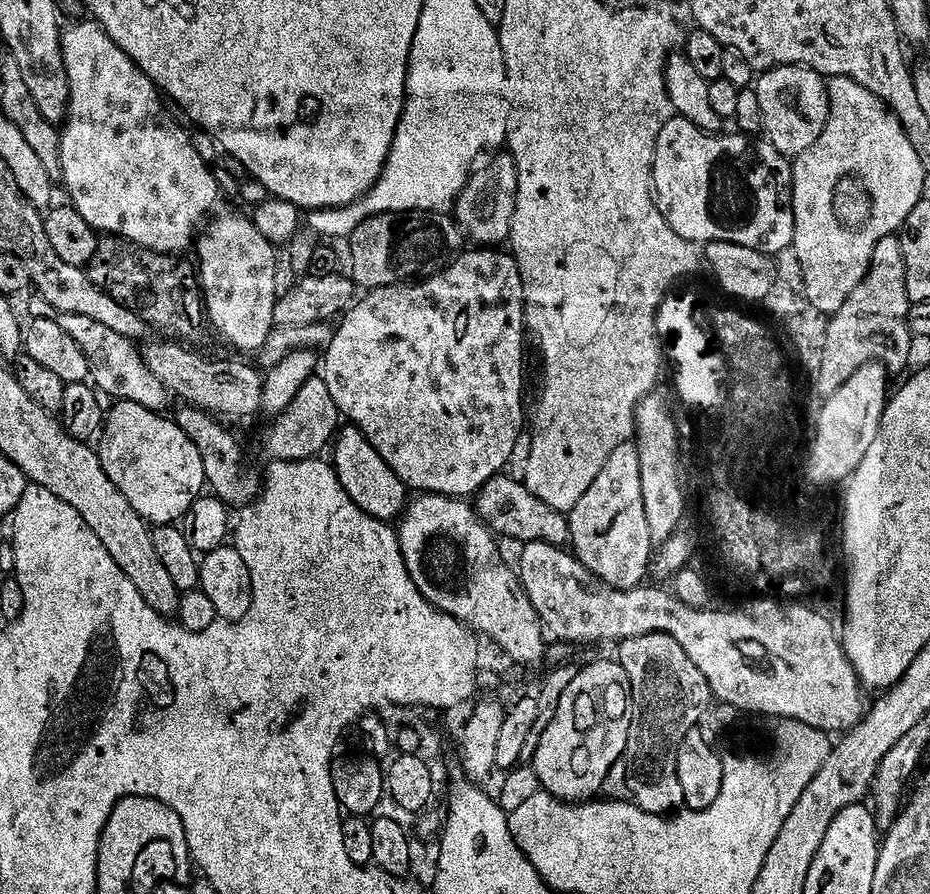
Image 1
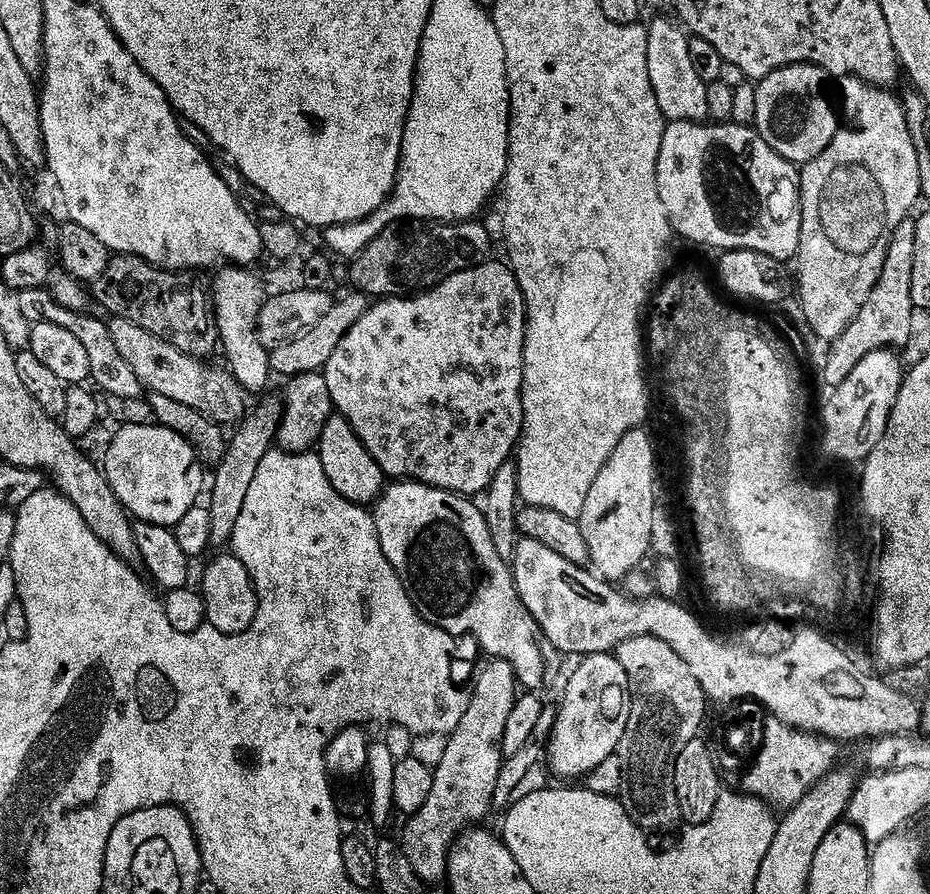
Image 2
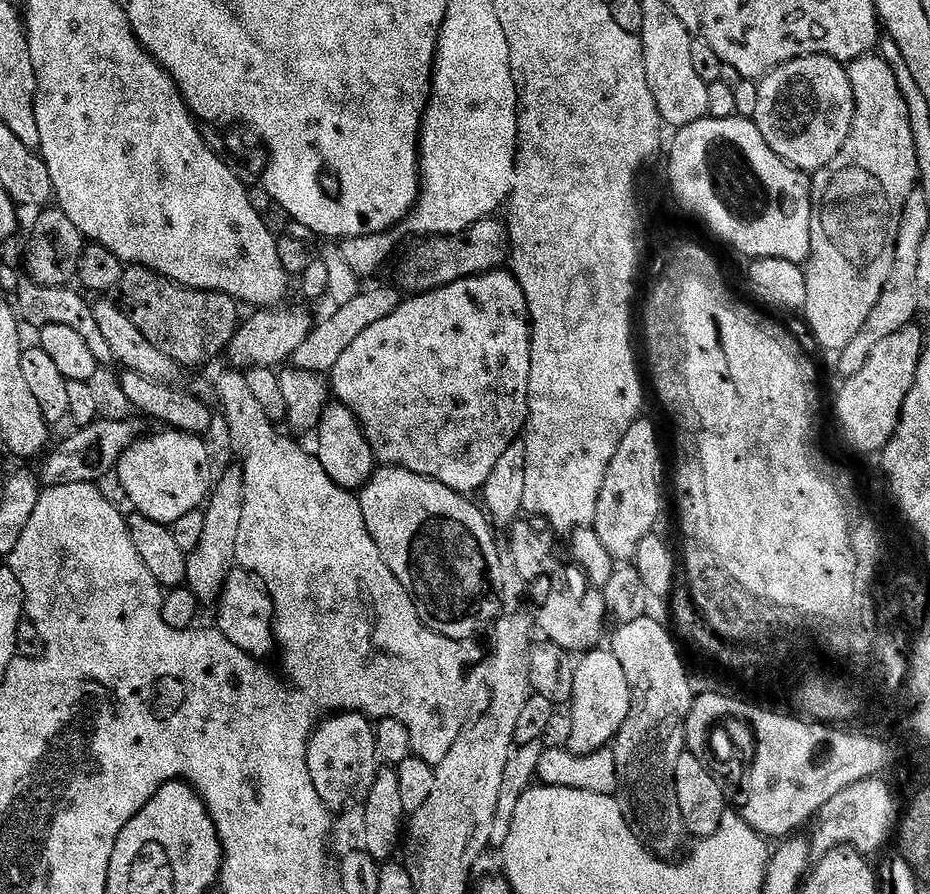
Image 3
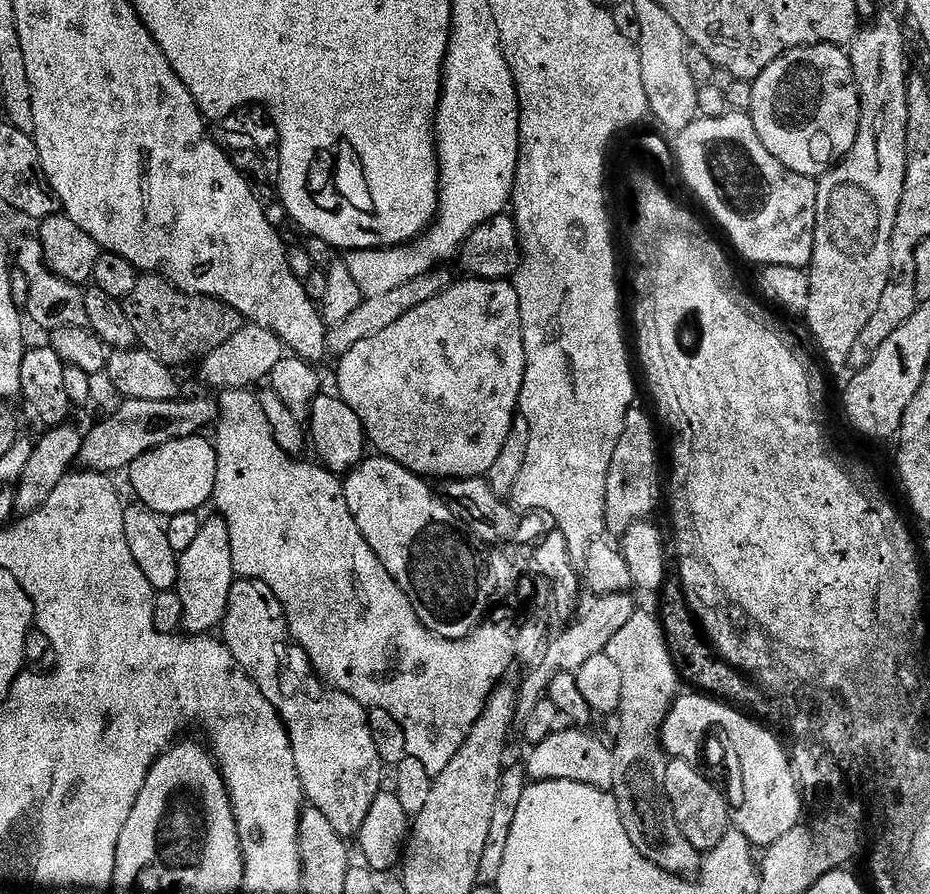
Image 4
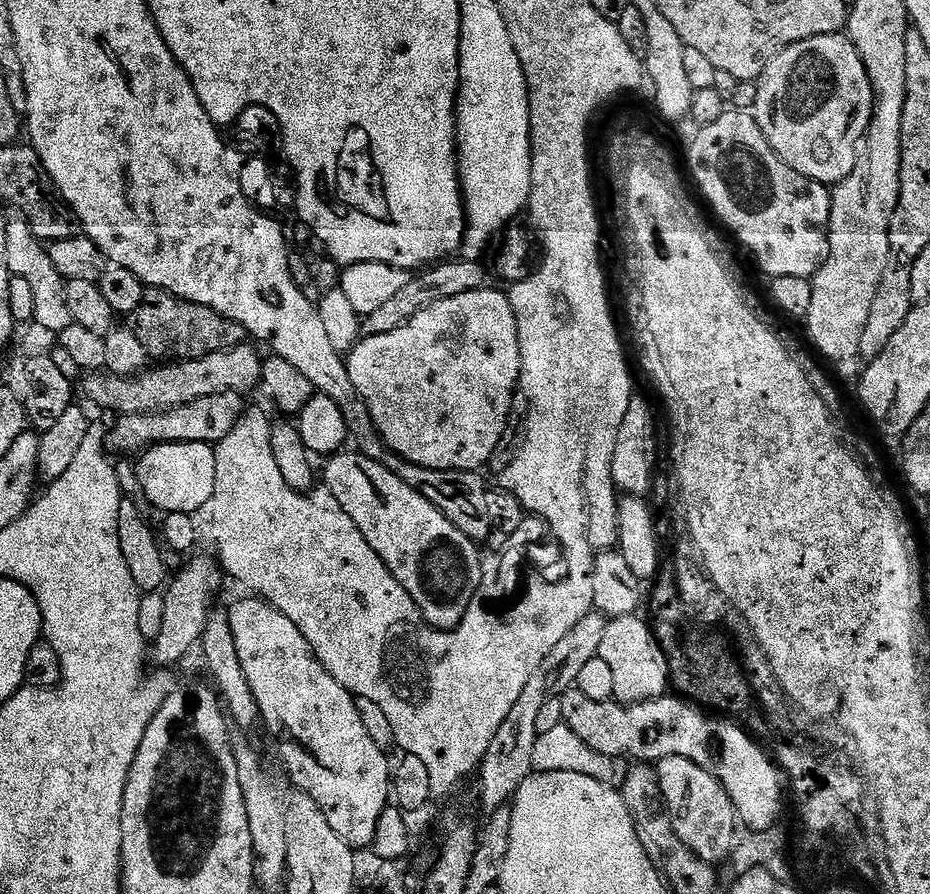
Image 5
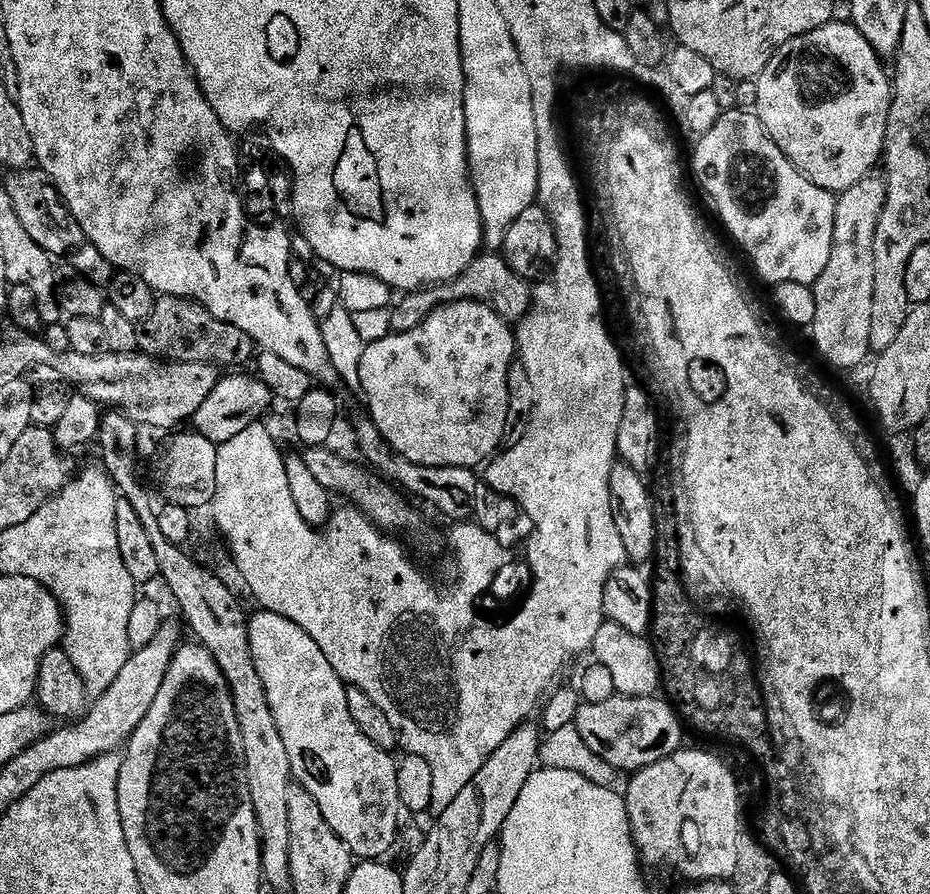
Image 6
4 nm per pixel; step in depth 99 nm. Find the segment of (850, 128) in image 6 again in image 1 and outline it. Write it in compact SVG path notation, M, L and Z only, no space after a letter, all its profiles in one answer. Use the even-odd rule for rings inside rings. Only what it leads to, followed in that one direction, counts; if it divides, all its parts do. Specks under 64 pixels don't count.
M791 64L785 68L774 68L771 72L765 72L759 79L760 81L754 84L754 90L758 94L758 103L762 106L763 135L783 156L789 158L801 156L806 150L810 150L810 146L814 146L814 142L818 142L822 130L826 130L828 85L825 77L807 66Z

